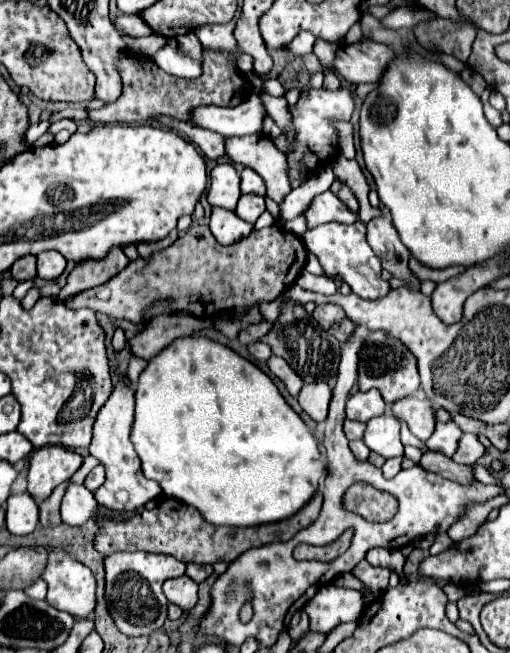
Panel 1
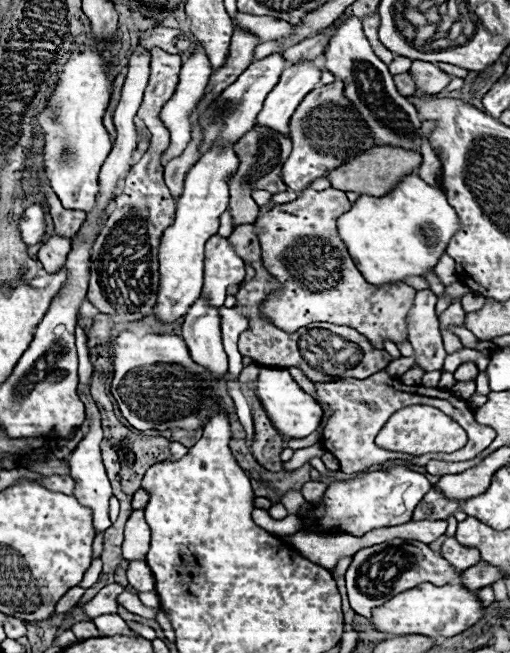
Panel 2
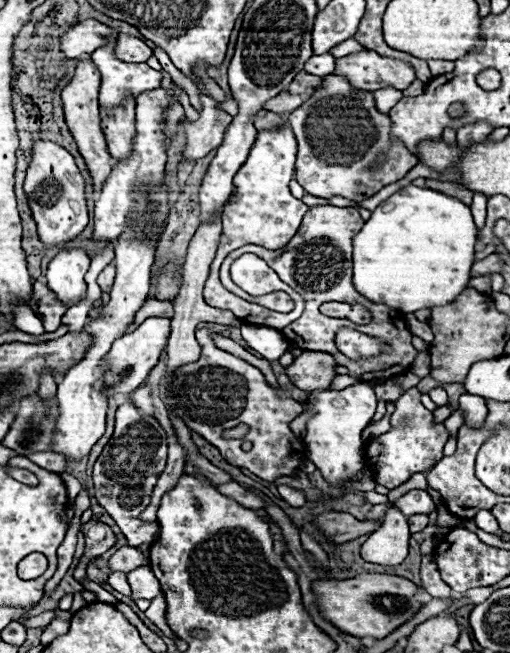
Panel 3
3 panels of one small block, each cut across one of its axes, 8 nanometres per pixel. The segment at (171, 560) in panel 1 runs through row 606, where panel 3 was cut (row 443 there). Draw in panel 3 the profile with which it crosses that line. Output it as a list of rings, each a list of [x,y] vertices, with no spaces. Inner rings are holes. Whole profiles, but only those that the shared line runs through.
[[[130,402],[118,406],[114,436],[110,438],[110,444],[96,460],[92,480],[98,504],[116,520],[116,524],[128,538],[128,546],[140,546],[152,542],[156,536],[158,524],[142,522],[138,516],[146,510],[146,506],[152,500],[150,496],[158,476],[166,468],[166,458],[168,458],[168,440],[162,426],[150,416],[140,416],[136,406]]]

